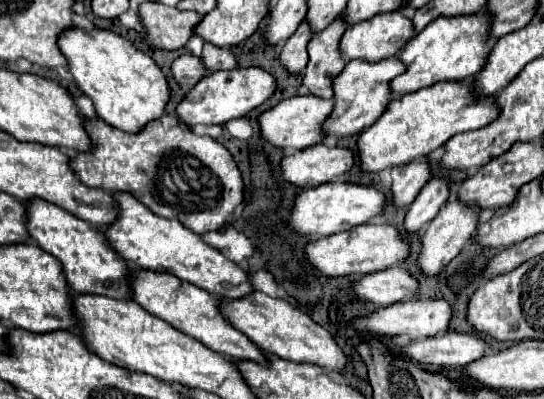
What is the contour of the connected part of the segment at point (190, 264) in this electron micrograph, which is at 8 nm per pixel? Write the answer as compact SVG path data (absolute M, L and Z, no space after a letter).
M122 192L114 198L120 204L120 218L104 234L110 240L110 244L114 244L112 248L118 254L122 254L124 260L136 264L140 270L174 274L180 280L186 280L190 284L196 284L198 288L208 290L210 294L230 300L246 298L254 292L254 286L246 270L242 270L236 262L228 260L218 248L206 244L198 234L184 228L182 222L166 220L152 214L144 204L134 200L134 196L130 194Z

